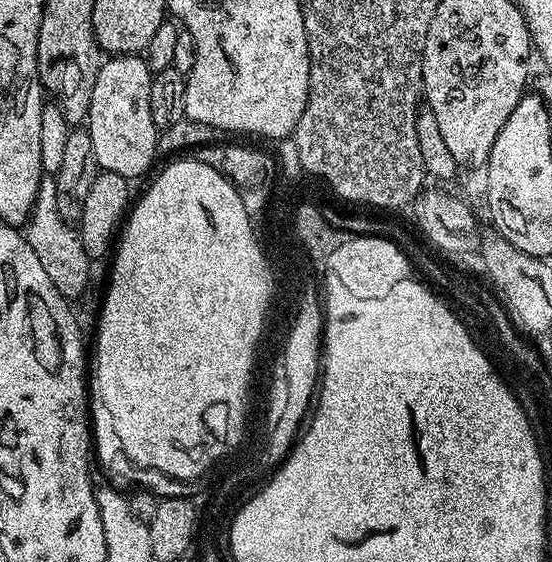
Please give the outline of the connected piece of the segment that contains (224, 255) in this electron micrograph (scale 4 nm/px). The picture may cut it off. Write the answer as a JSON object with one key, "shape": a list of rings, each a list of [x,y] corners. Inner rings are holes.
{"shape":[[[177,157],[166,163],[169,164],[154,177],[145,196],[132,204],[124,220],[115,247],[117,256],[113,259],[109,288],[101,303],[97,348],[91,351],[91,374],[87,379],[91,423],[101,423],[101,427],[105,427],[105,435],[109,435],[109,431],[117,431],[117,435],[121,435],[121,443],[125,443],[125,451],[133,455],[133,465],[141,469],[145,469],[145,455],[149,455],[149,466],[157,463],[157,447],[149,447],[149,451],[145,451],[145,443],[157,443],[157,435],[161,435],[161,431],[169,431],[169,435],[173,435],[173,431],[185,431],[185,427],[189,427],[189,431],[197,427],[197,435],[201,435],[201,427],[205,427],[205,423],[197,423],[197,419],[217,419],[217,451],[225,451],[229,443],[237,440],[237,431],[241,431],[241,407],[245,407],[245,375],[249,375],[249,355],[253,351],[253,339],[257,339],[257,331],[261,328],[265,299],[269,299],[269,271],[265,271],[265,263],[261,263],[261,254],[257,252],[257,243],[253,243],[253,235],[249,235],[254,222],[247,209],[243,209],[237,190],[221,173],[211,169],[211,165],[203,165],[203,161],[196,157]]]}

